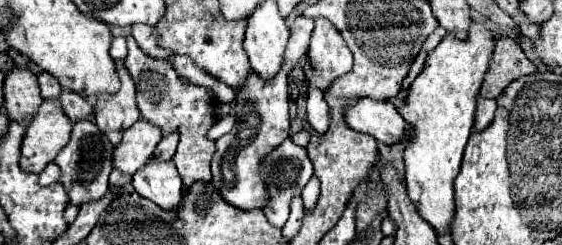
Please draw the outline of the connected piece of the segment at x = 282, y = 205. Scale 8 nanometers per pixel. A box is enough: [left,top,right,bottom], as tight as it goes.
[262,139,314,229]

